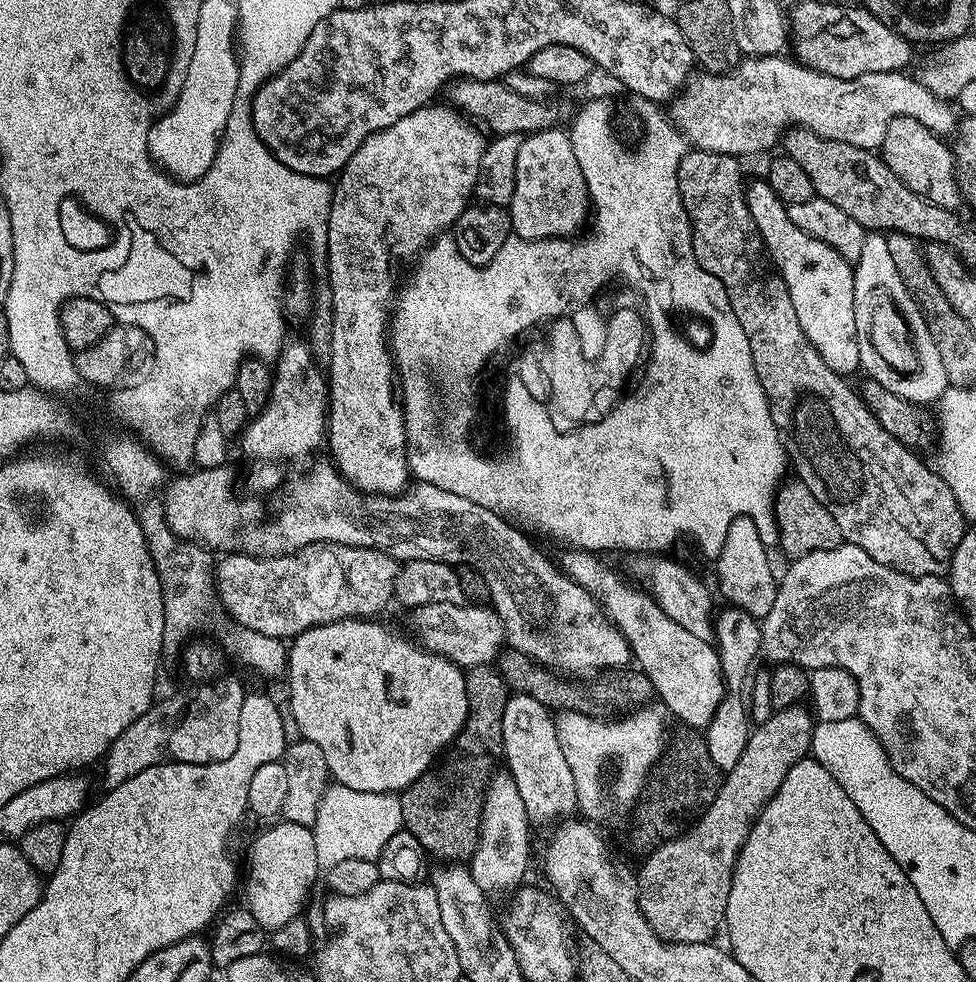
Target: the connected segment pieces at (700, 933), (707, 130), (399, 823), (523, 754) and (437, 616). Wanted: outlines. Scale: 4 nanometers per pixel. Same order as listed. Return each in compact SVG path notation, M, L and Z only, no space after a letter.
M797 702L779 708L758 728L756 726L751 731L748 752L700 828L692 838L688 836L686 840L662 848L648 862L642 876L642 908L662 936L676 940L702 940L706 936L714 938L721 929L718 918L728 905L736 859L753 821L777 792L791 766L805 759L811 751L816 724L804 706Z
M779 55L757 56L749 59L749 64L742 65L740 72L724 72L721 76L716 72L693 71L687 77L682 91L671 101L671 123L693 149L721 152L737 158L764 152L775 144L777 147L785 133L798 128L808 128L822 138L846 142L850 146L876 150L884 140L886 126L898 116L909 116L922 122L922 126L941 138L947 137L947 132L949 131L949 135L957 127L957 113L952 113L947 103L941 102L939 97L930 94L913 75L903 71L871 72L847 80L780 59Z
M329 783L324 793L320 795L316 820L312 823L314 834L314 854L318 854L318 862L321 869L327 870L338 866L338 862L346 862L346 858L366 858L367 860L379 861L382 854L382 846L394 838L404 828L402 818L402 806L399 795L391 792L363 792L352 790L345 784Z
M524 694L509 695L506 702L506 710L502 714L502 750L504 748L507 758L510 760L508 765L509 771L514 778L514 782L518 782L518 794L522 794L522 802L528 803L531 812L537 814L554 814L558 810L568 810L572 806L574 800L574 792L572 792L572 780L568 774L566 764L562 762L562 756L558 752L554 734L552 734L555 726L555 719L550 718L551 711L549 707L540 701Z
M430 602L415 605L411 612L412 617L409 618L408 624L417 636L415 639L419 647L431 655L445 656L447 660L465 670L491 663L497 657L501 647L499 644L504 640L506 624L499 613L488 606Z

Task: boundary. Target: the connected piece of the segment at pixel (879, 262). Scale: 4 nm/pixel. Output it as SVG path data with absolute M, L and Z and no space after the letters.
M884 234L865 235L861 258L855 271L856 289L854 290L854 302L857 306L863 305L864 292L872 292L877 288L880 294L883 294L895 304L896 309L902 314L902 318L910 330L912 344L916 347L918 360L924 360L924 372L917 371L916 380L912 380L912 384L904 384L904 394L900 399L909 405L932 404L940 399L936 392L943 396L949 387L945 366L942 366L942 359L938 352L938 346L935 345L935 338L933 338L930 328L926 326L926 318L920 313L920 308L914 302L911 294L907 292L906 286L902 284L902 278L894 266L893 259L890 258L887 240L888 237Z

